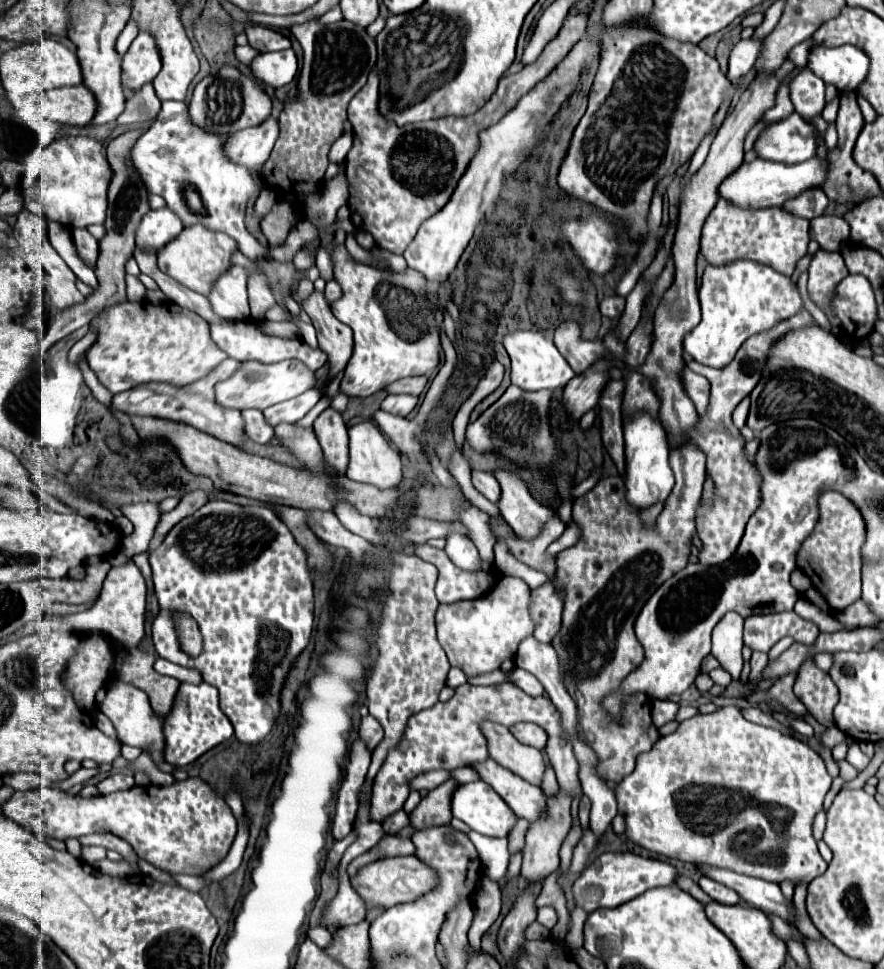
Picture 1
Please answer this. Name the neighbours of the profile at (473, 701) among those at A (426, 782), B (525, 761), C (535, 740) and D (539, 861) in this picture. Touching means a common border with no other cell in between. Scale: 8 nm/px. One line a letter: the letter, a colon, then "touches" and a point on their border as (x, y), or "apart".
A: touches (427, 772)
B: touches (486, 737)
C: touches (538, 726)
D: touches (565, 795)

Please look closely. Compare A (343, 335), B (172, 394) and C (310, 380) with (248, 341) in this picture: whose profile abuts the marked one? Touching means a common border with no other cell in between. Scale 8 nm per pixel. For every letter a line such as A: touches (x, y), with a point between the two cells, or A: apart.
A: touches (324, 352)
B: touches (236, 359)
C: touches (280, 361)

